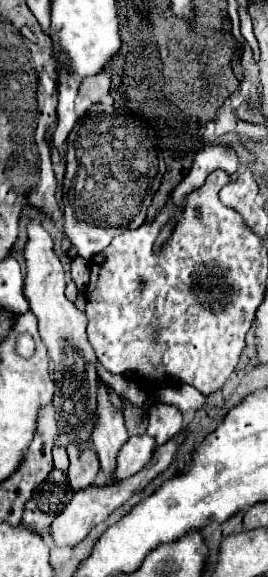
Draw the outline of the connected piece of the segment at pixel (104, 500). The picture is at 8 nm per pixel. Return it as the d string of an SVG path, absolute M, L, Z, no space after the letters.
M178 433L176 437L172 437L168 443L164 443L164 445L154 453L154 457L146 463L146 466L140 473L132 475L132 477L129 477L126 481L116 483L114 487L96 487L96 485L90 485L90 487L78 491L78 493L74 495L74 499L68 503L68 507L52 521L52 525L50 525L50 529L48 529L52 541L54 541L58 547L66 547L66 545L68 545L68 547L74 547L74 545L78 545L78 543L90 533L90 529L92 529L94 525L102 523L114 509L118 509L124 501L128 501L136 491L143 490L158 473L162 473L162 471L172 463L172 459L174 459L174 455L176 455L176 449L178 449L178 443L180 443L182 439L184 439L184 433Z

